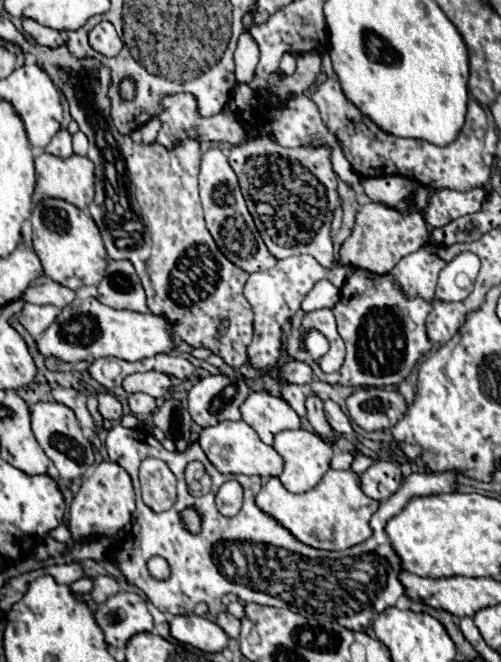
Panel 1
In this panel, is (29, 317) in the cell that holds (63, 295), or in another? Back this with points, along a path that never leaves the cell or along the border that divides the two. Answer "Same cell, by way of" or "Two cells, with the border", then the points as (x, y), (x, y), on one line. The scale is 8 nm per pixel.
Two cells, with the border (26, 302), (33, 303), (34, 305), (54, 306), (58, 307), (58, 309), (61, 310)

